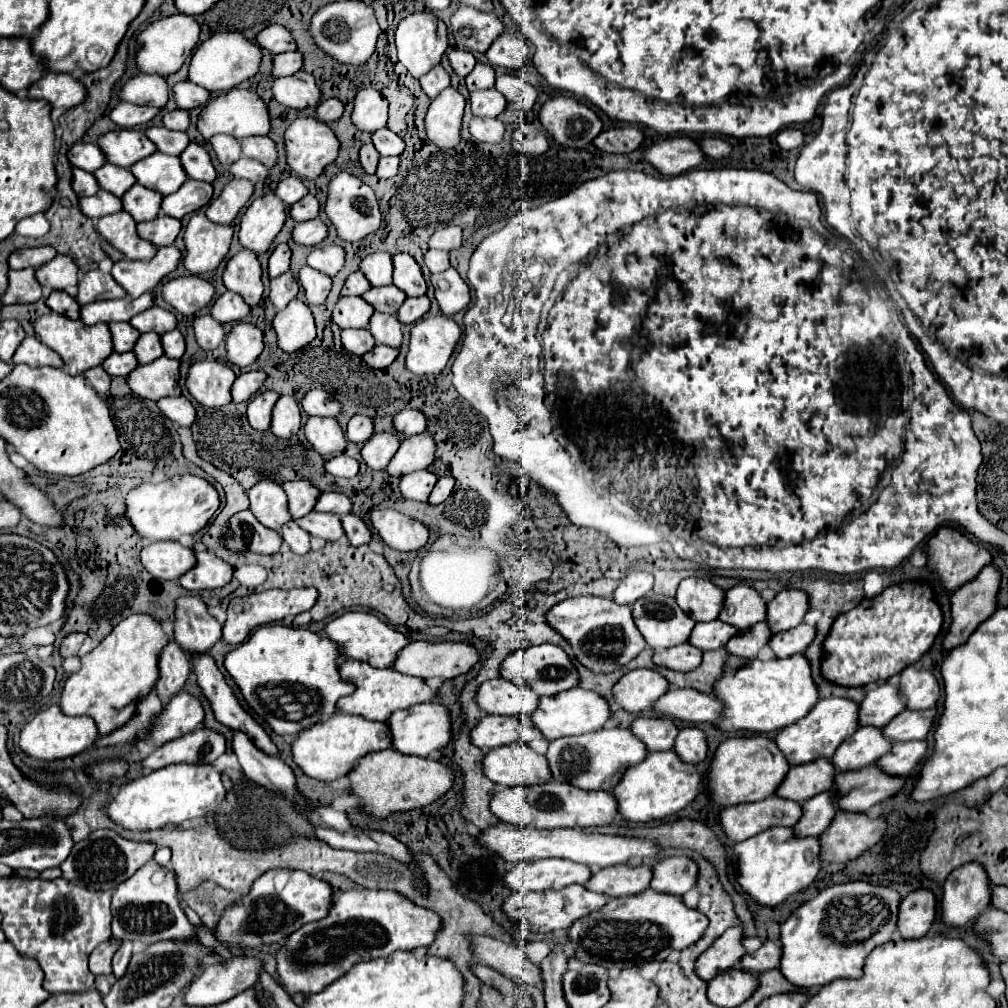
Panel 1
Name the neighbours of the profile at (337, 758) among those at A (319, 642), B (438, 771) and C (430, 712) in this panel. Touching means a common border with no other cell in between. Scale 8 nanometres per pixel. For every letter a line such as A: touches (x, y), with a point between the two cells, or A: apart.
A: touches (318, 722)
B: touches (364, 756)
C: touches (390, 734)

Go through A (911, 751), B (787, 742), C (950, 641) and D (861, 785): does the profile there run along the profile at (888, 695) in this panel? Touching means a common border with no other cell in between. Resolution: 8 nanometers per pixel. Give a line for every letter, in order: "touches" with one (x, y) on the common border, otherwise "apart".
A: apart
B: touches (857, 715)
C: apart
D: apart

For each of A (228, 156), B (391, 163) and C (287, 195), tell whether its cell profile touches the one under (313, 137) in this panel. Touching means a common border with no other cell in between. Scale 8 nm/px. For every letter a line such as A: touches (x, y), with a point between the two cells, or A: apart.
A: apart
B: apart
C: touches (299, 176)

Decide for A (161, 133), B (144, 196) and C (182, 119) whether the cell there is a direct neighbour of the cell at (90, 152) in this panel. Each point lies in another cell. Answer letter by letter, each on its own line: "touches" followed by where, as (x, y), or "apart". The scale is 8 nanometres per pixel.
A: apart
B: apart
C: apart

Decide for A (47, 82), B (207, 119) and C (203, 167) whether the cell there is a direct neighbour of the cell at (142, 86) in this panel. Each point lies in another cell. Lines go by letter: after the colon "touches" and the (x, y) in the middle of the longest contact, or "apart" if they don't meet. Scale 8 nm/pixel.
A: apart
B: apart
C: apart

